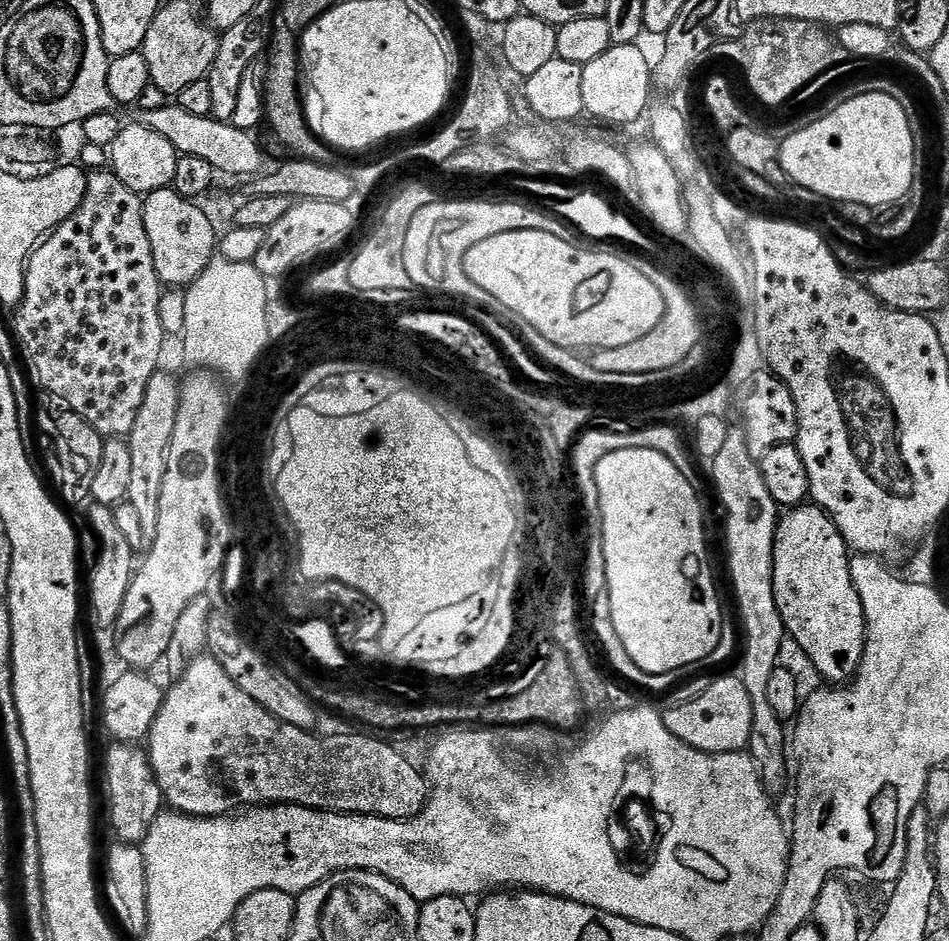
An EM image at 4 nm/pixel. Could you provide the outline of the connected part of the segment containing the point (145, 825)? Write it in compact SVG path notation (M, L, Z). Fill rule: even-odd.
M116 742L104 756L104 800L108 803L108 824L121 844L139 845L162 810L162 797L147 751Z

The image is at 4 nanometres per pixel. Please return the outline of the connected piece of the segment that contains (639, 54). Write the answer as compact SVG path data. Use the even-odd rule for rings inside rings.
M639 43L613 44L582 70L582 106L585 113L604 124L632 124L649 111L653 99L654 64Z

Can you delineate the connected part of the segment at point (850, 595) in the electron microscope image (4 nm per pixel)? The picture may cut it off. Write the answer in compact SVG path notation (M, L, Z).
M811 502L792 506L779 517L776 536L773 539L773 592L777 600L787 635L808 655L810 663L816 667L821 681L832 686L840 686L855 676L864 653L866 622L858 590L850 578L851 562L848 543L842 538L838 526L832 519Z

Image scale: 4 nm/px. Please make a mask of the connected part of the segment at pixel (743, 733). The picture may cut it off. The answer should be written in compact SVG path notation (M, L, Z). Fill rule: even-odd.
M724 676L716 680L705 692L697 694L685 704L676 704L673 708L663 709L664 725L674 738L686 742L694 750L710 754L743 752L747 749L751 736L751 702L741 677Z

